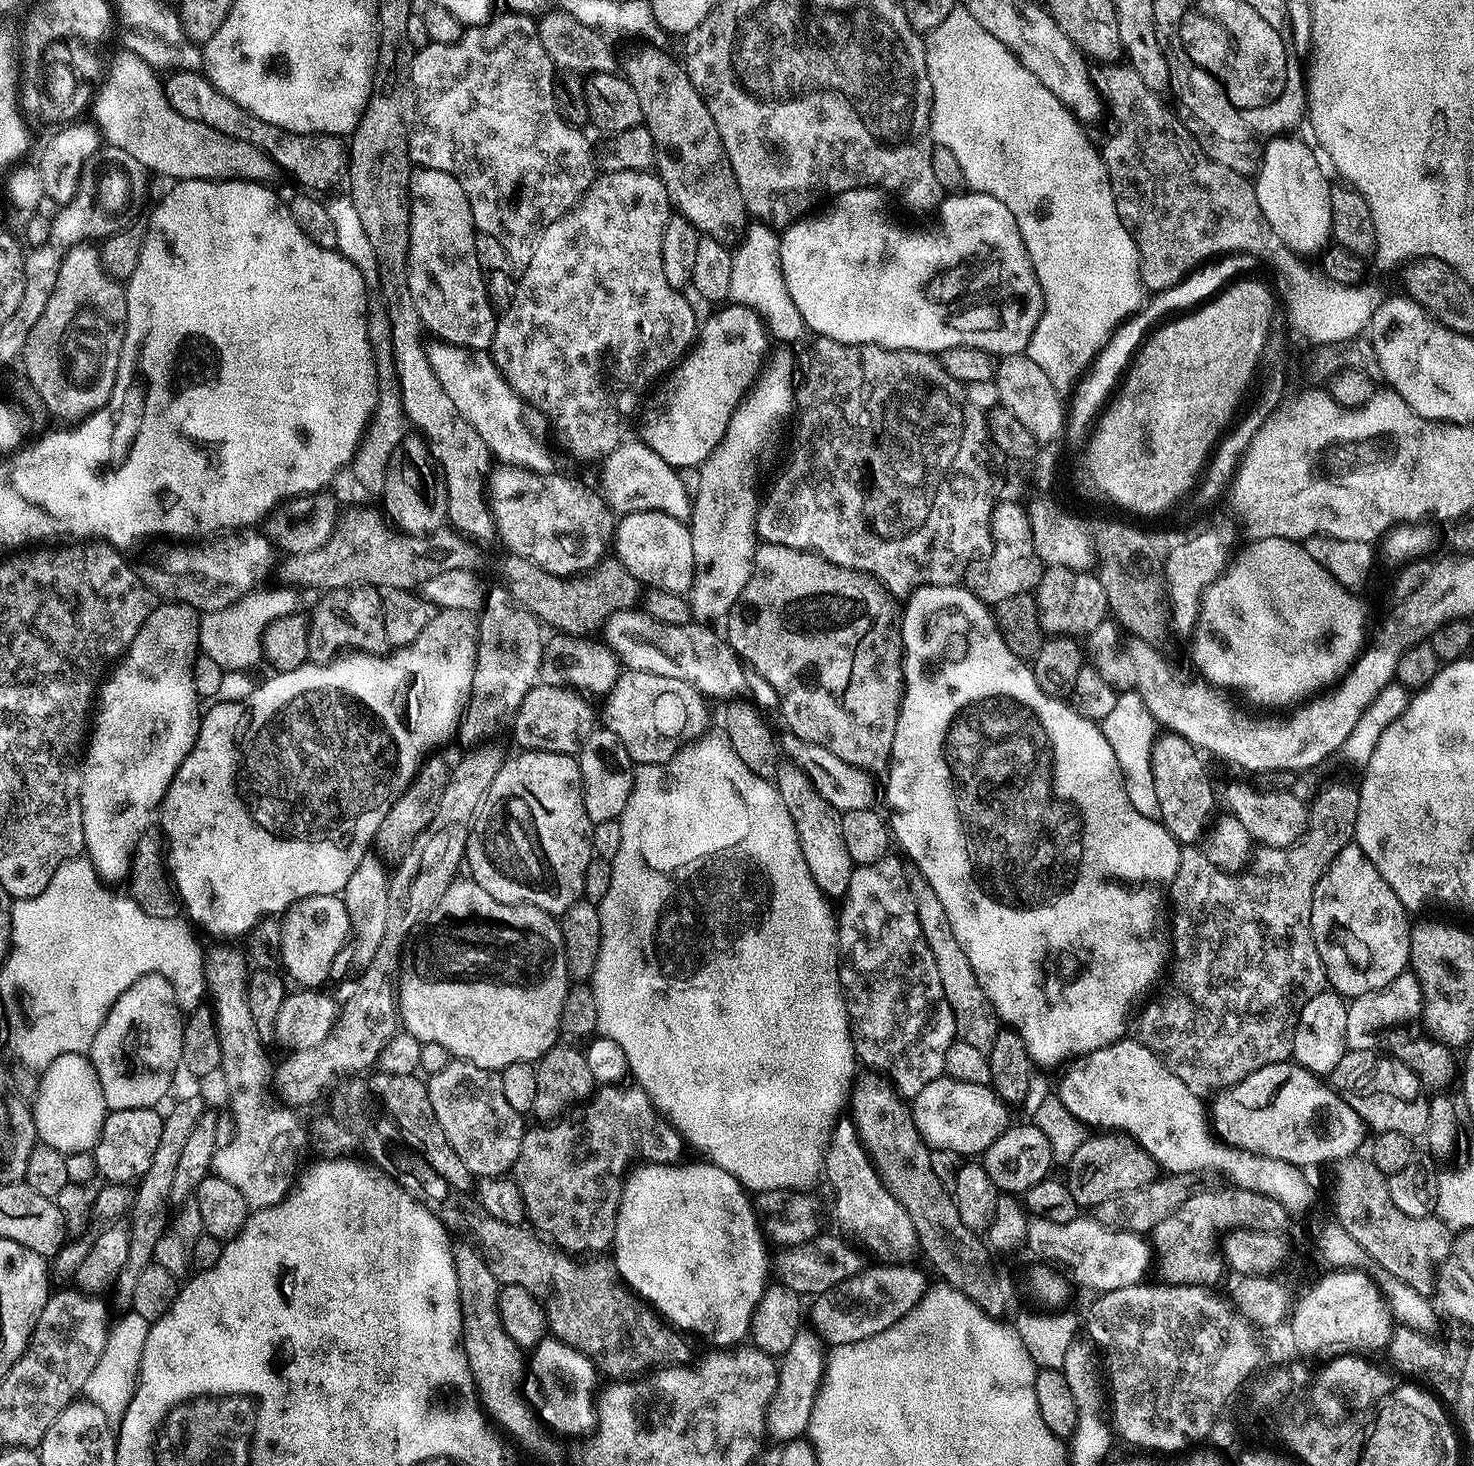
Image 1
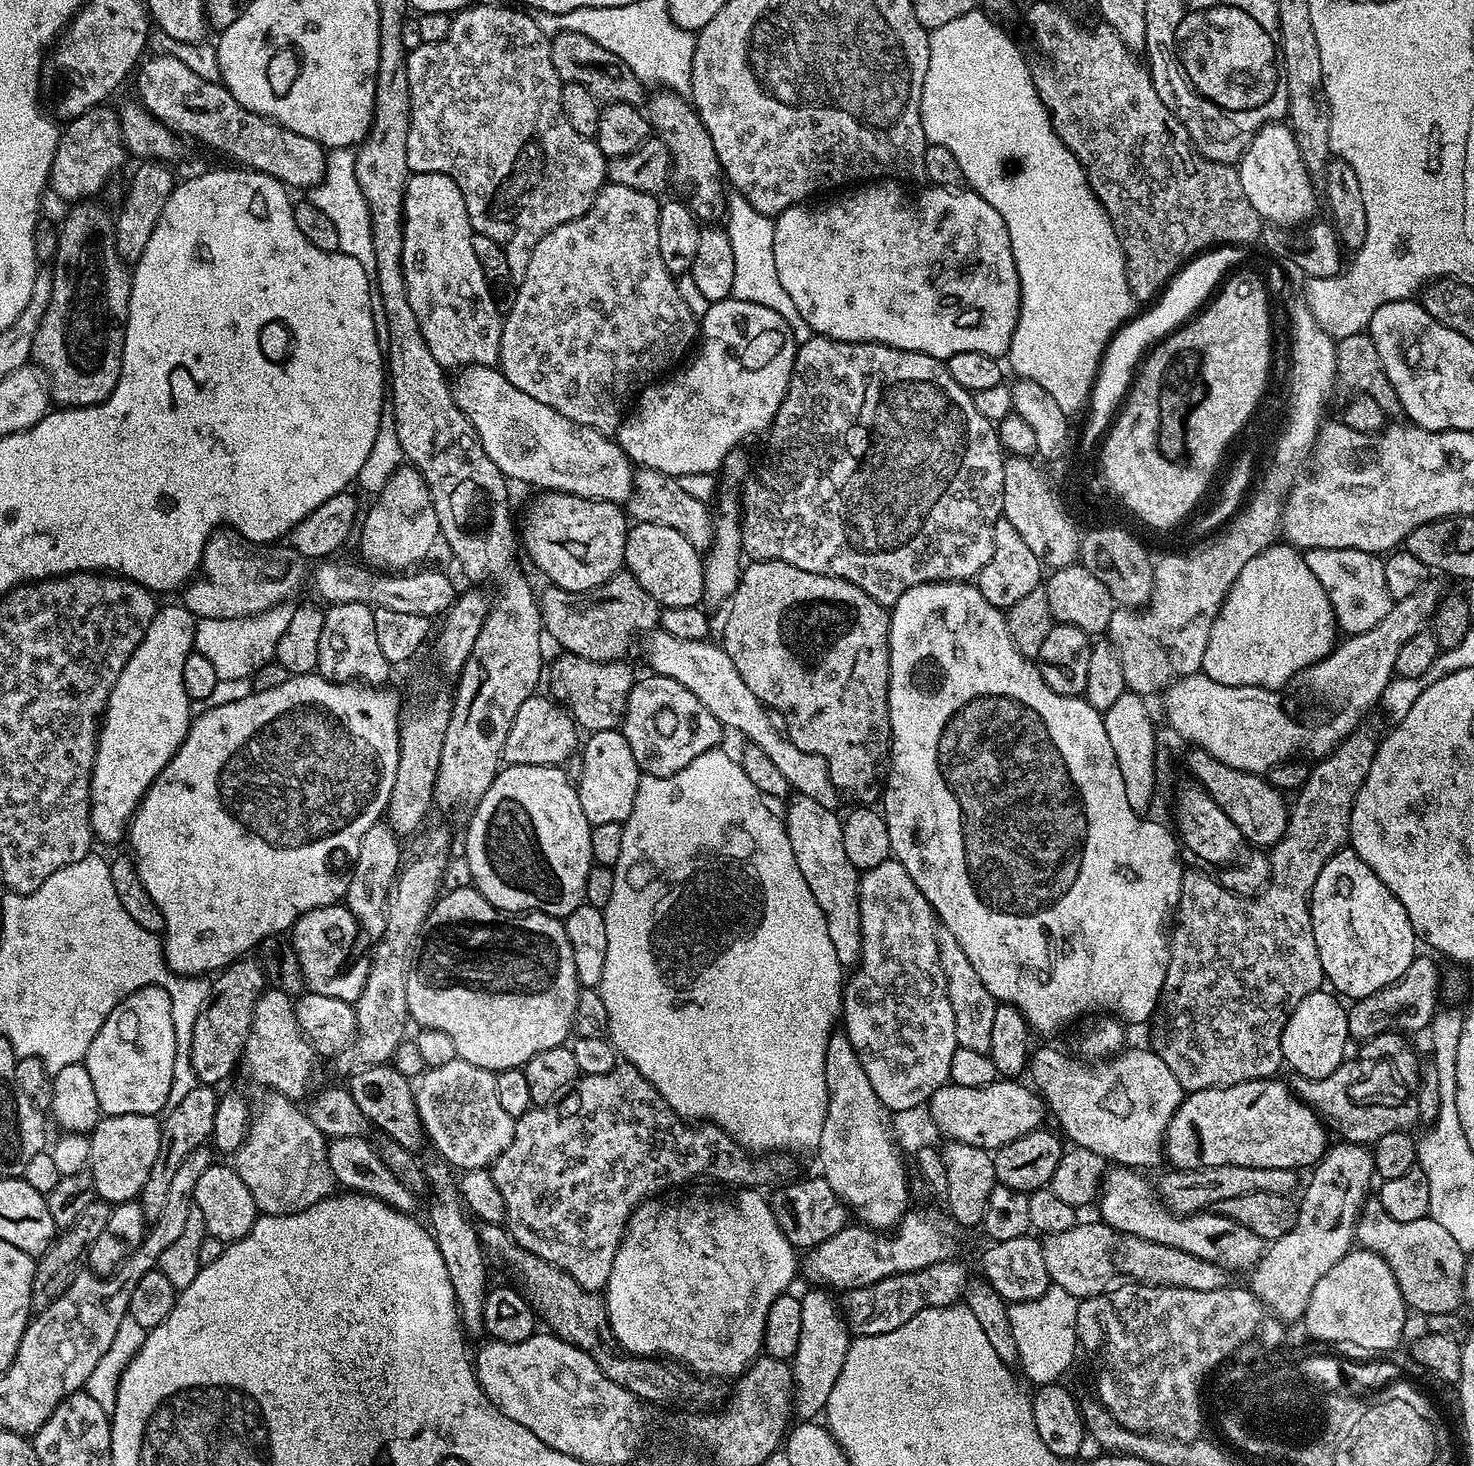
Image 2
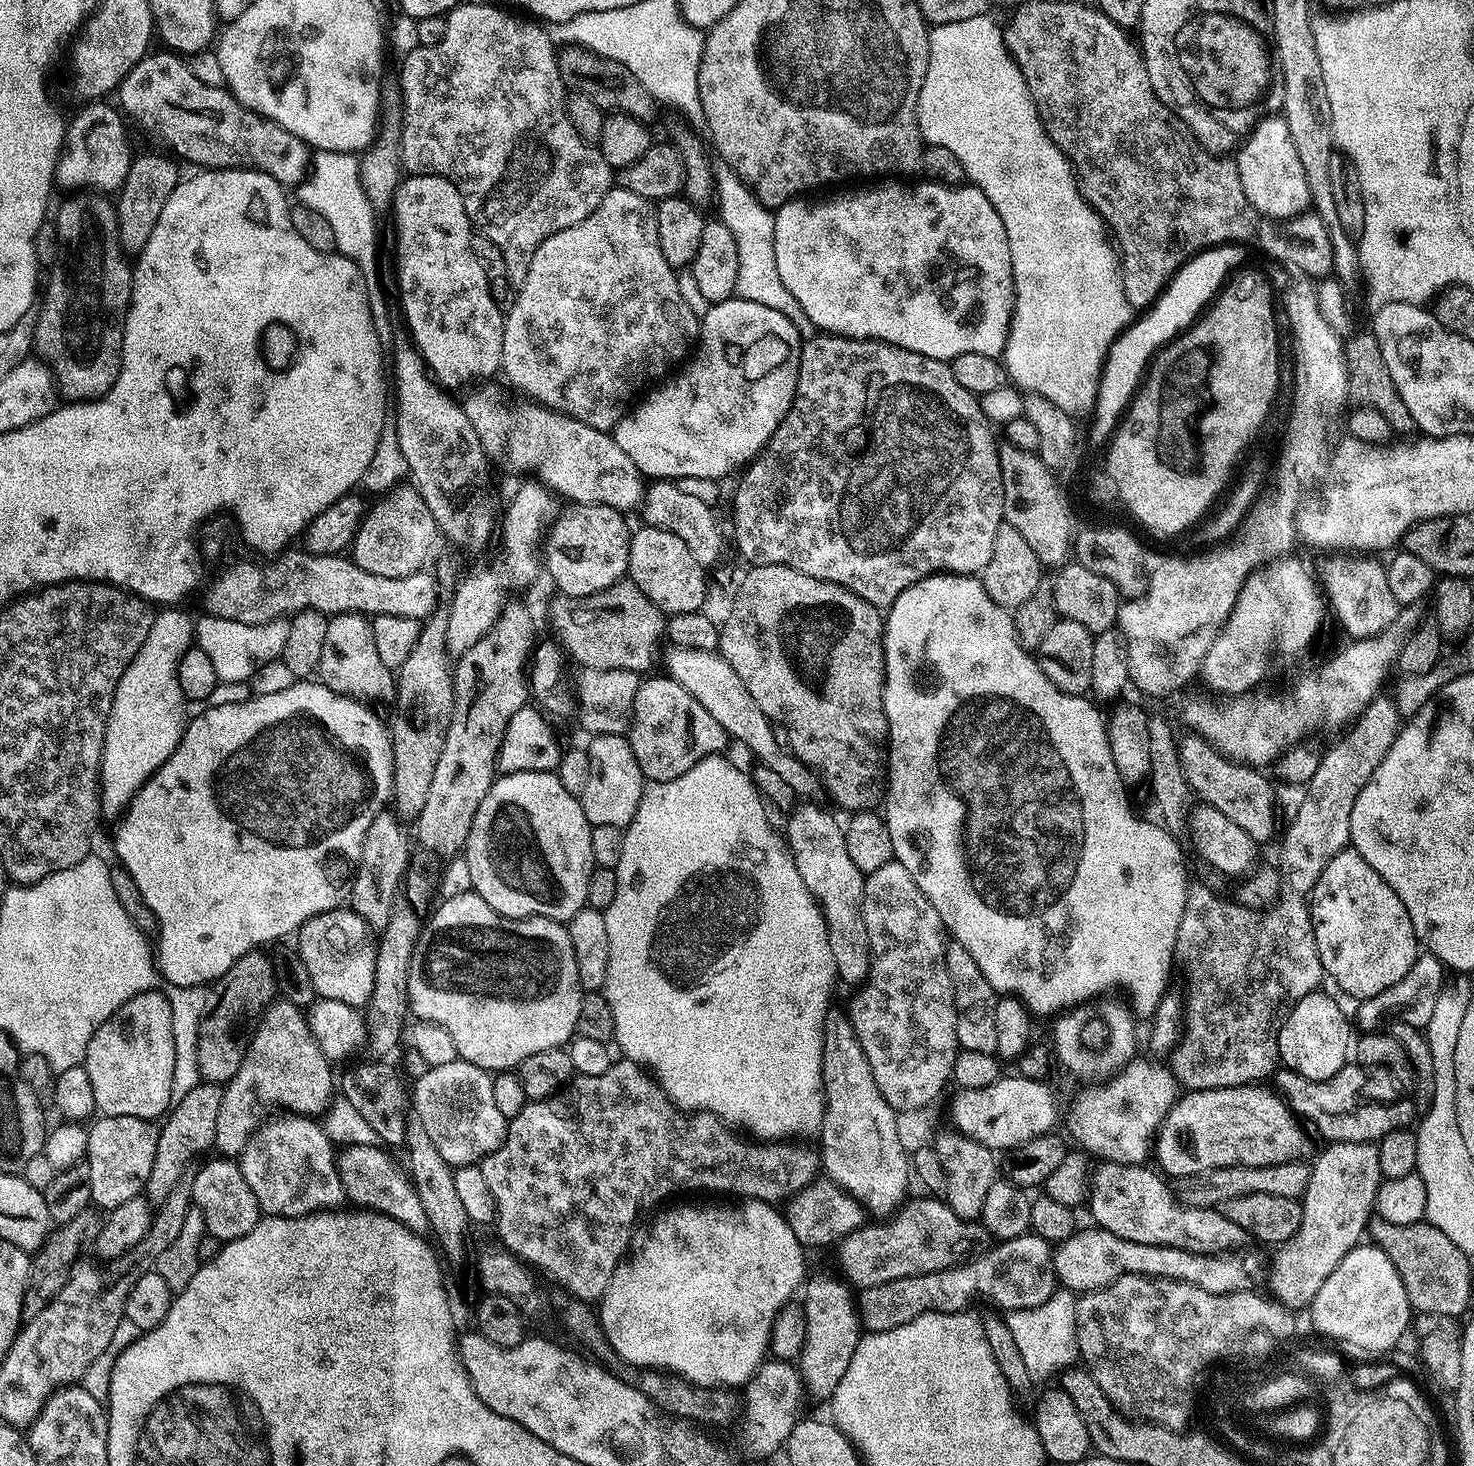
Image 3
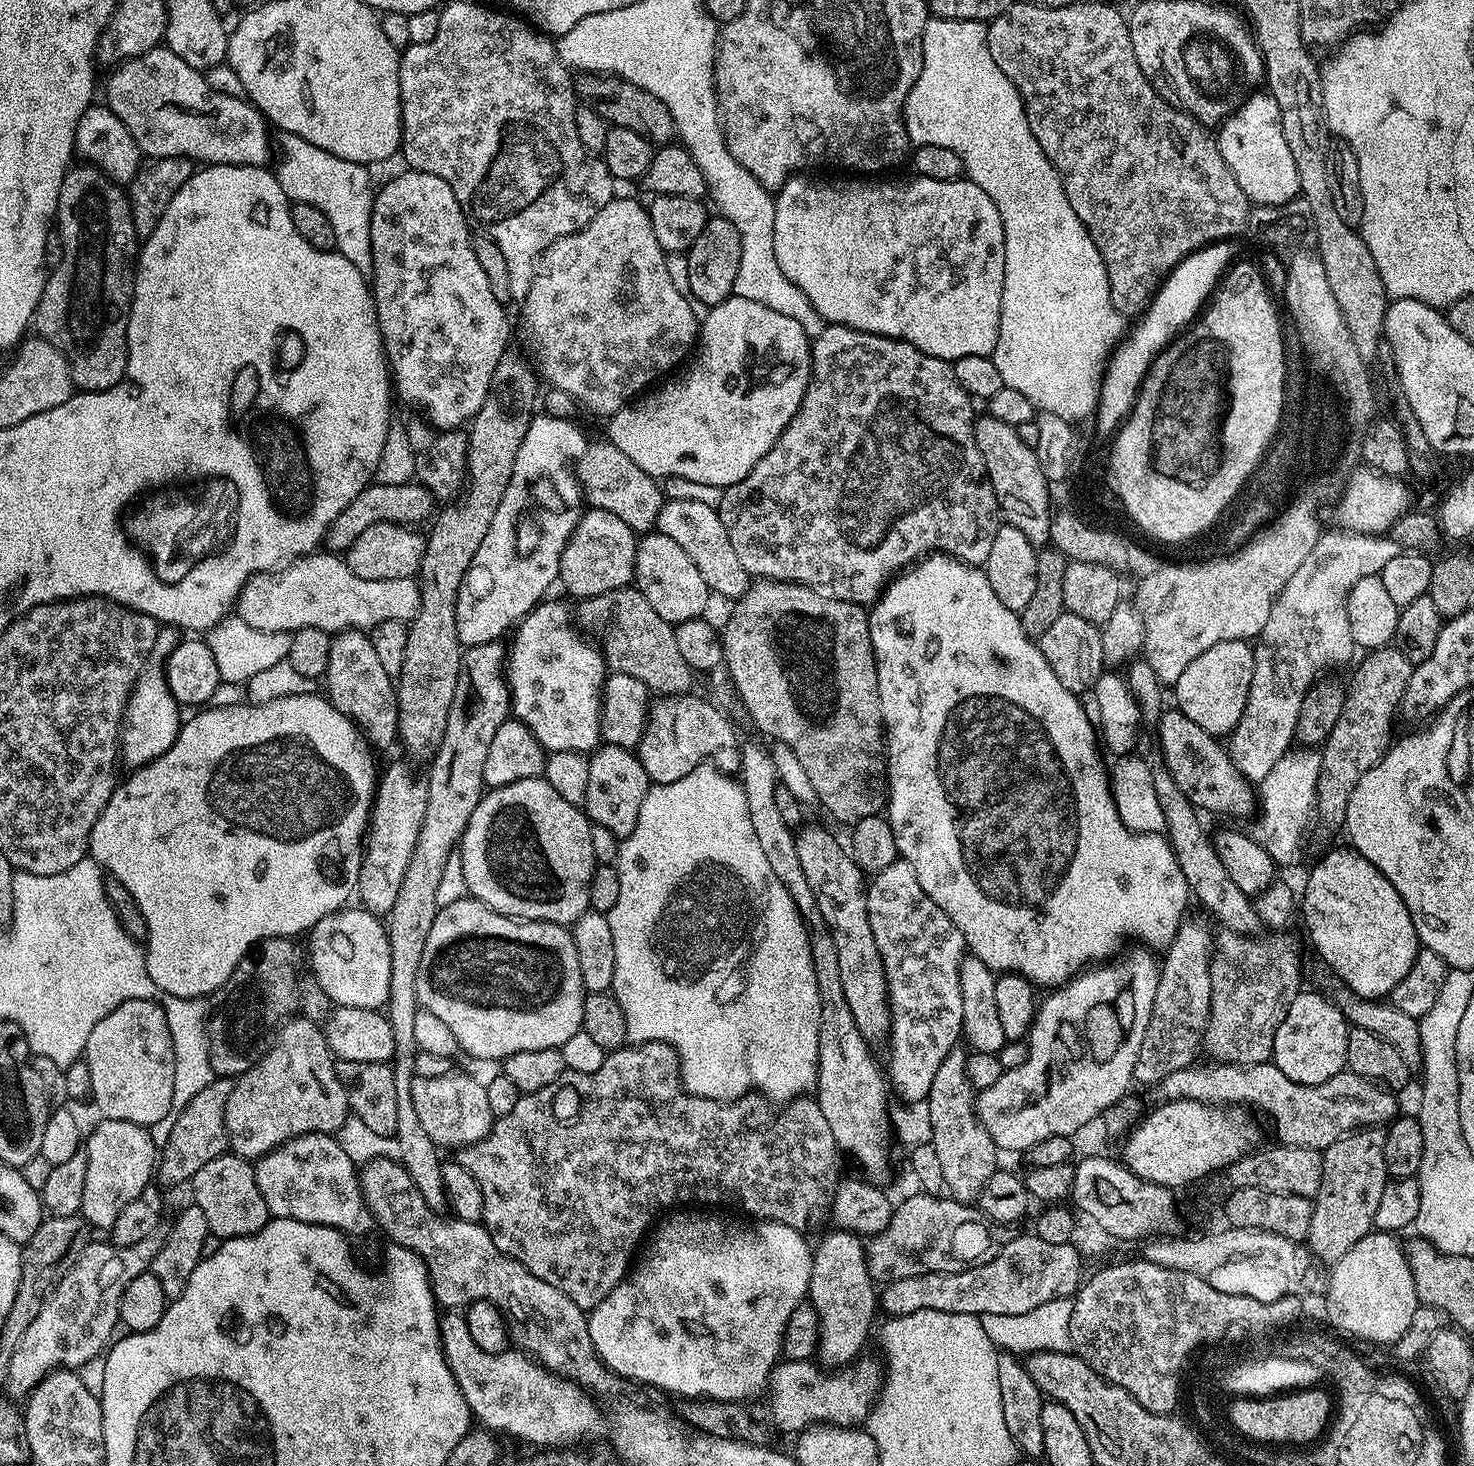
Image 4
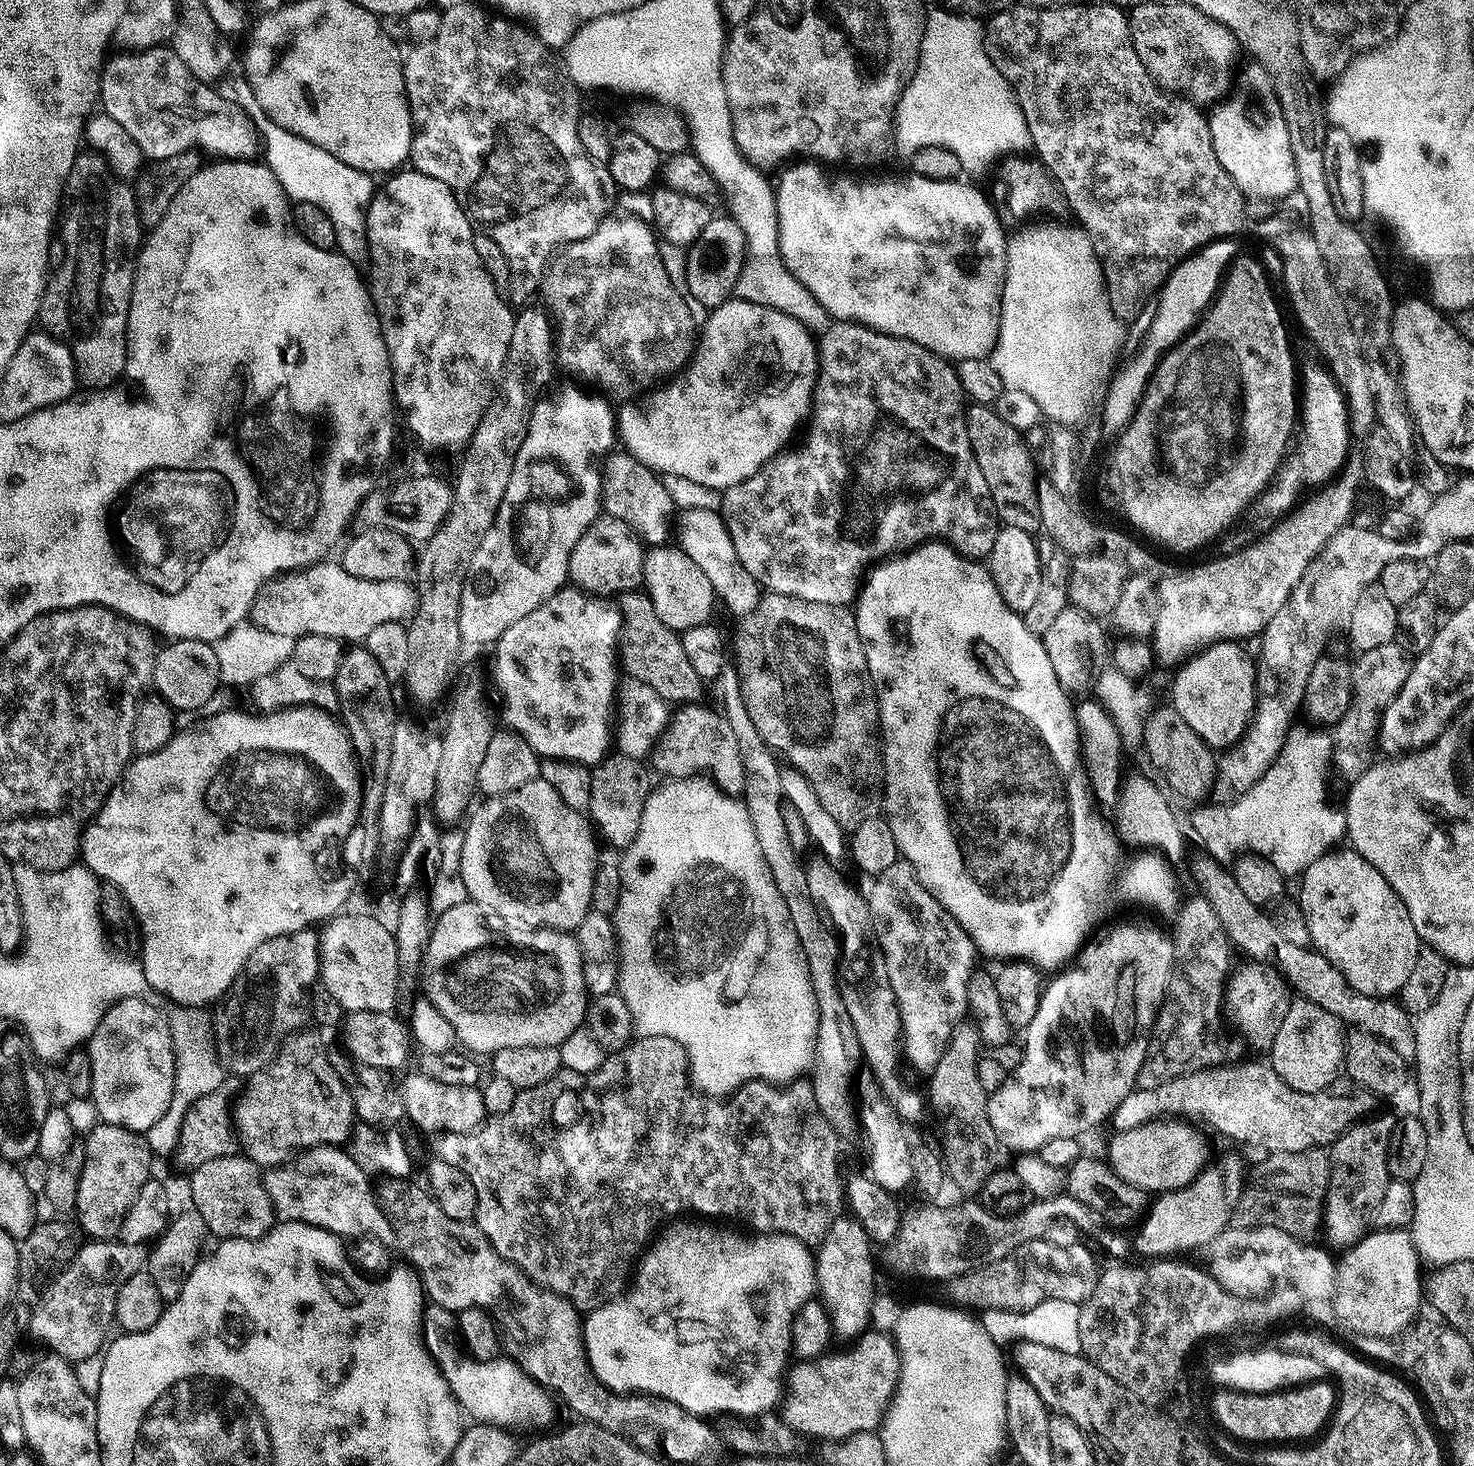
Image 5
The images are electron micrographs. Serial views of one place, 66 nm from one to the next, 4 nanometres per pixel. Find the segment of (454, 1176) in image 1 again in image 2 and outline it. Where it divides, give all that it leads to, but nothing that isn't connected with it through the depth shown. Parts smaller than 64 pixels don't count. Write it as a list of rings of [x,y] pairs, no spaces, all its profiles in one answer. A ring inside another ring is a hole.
[[[391,1063],[375,1064],[373,1068],[364,1068],[361,1072],[355,1072],[347,1081],[346,1087],[369,1125],[373,1129],[385,1132],[383,1135],[387,1139],[400,1143],[409,1150],[416,1150],[420,1143],[425,1143],[426,1135],[416,1109],[413,1081],[404,1077]]]

